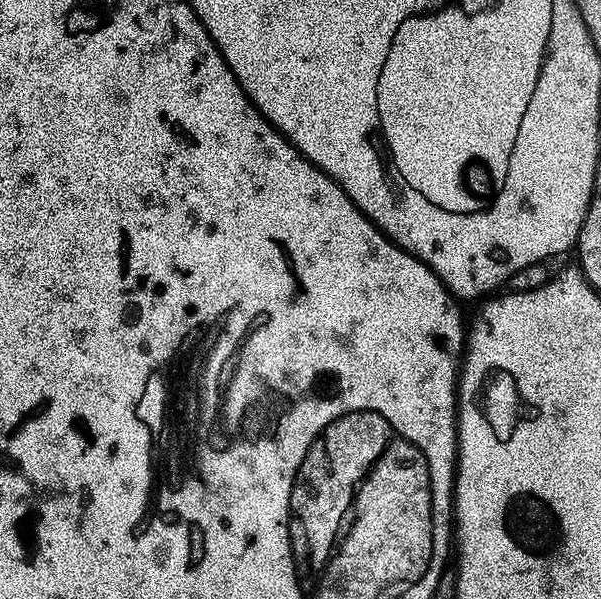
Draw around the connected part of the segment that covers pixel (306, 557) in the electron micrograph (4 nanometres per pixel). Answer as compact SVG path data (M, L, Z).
M371 410L337 420L317 440L297 480L291 502L291 512L295 512L293 520L295 554L303 570L313 570L321 566L329 548L331 532L335 528L341 510L345 510L345 502L349 500L351 490L363 490L363 480L372 473L371 465L386 450L388 453L391 445L387 436L387 424Z

